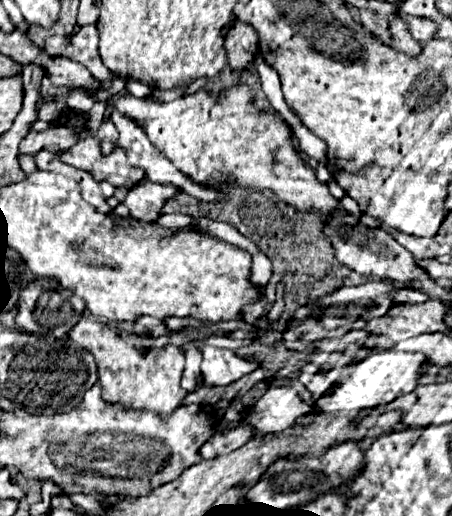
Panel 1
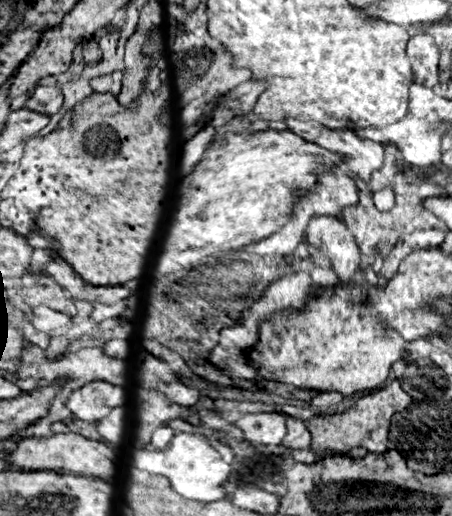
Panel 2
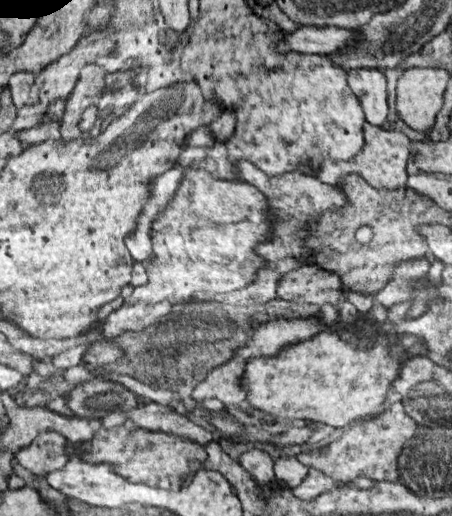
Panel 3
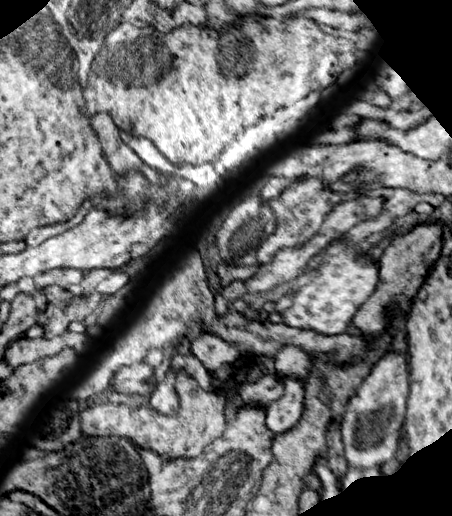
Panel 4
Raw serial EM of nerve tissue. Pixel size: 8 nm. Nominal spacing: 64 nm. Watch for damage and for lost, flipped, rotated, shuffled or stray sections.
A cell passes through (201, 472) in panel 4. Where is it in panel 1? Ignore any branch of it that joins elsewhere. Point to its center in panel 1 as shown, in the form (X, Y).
(100, 452)

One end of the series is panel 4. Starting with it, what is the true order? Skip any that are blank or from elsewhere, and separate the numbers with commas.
4, 1, 2, 3

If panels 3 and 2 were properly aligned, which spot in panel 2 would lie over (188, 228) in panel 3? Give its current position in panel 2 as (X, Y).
(207, 183)

